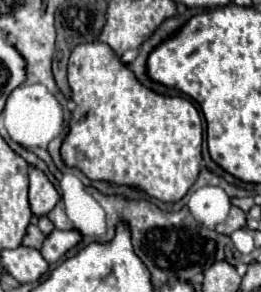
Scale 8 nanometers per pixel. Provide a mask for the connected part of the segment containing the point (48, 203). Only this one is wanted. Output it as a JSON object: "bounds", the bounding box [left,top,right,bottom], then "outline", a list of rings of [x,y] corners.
{"bounds":[29,167,59,215],"outline":[[[29,167],[29,205],[33,215],[47,215],[59,201],[59,193],[49,183],[43,171]]]}

